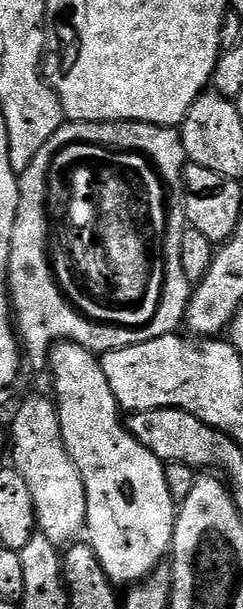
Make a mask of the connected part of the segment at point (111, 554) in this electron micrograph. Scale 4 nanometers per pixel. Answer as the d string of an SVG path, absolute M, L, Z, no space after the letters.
M59 341L50 355L51 370L52 386L56 389L54 409L60 417L60 441L66 444L66 452L74 460L86 488L87 545L92 547L113 584L143 582L161 565L160 557L169 553L176 527L178 503L170 496L170 484L166 484L165 463L157 460L129 433L97 355L75 342Z

